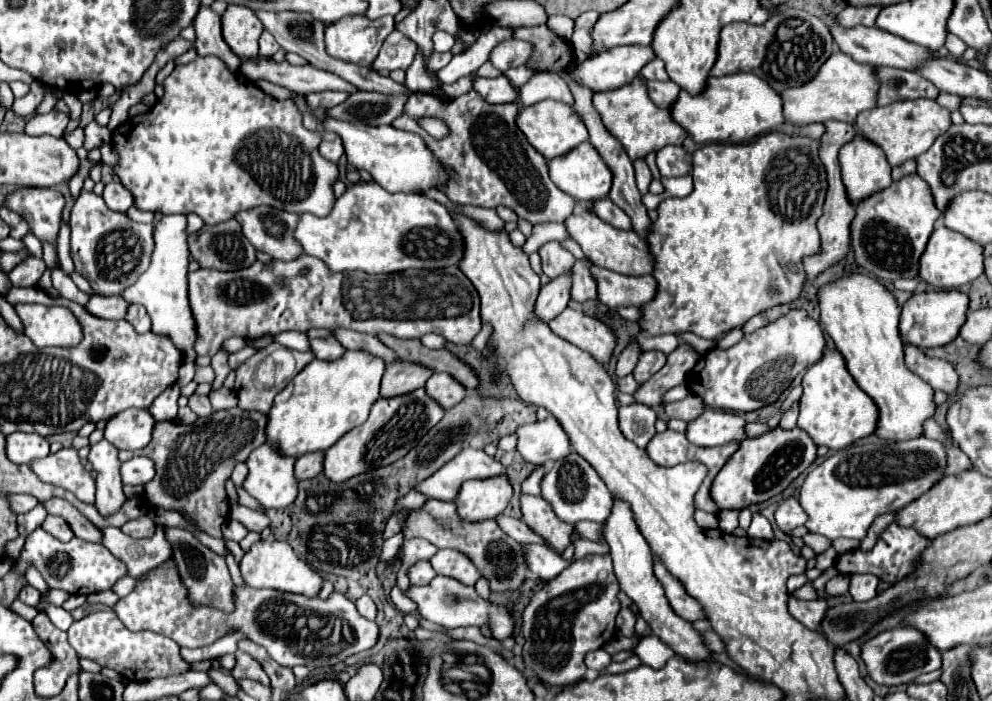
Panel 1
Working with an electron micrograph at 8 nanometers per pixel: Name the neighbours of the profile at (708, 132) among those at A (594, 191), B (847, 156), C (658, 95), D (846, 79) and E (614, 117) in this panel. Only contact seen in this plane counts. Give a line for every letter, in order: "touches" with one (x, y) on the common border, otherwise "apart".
A: apart
B: apart
C: touches (674, 100)
D: touches (781, 109)
E: touches (677, 123)

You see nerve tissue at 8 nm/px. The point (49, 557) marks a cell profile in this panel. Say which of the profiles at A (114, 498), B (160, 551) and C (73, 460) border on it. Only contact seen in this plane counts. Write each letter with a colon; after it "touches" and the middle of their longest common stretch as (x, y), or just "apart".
A: apart
B: touches (116, 557)
C: apart

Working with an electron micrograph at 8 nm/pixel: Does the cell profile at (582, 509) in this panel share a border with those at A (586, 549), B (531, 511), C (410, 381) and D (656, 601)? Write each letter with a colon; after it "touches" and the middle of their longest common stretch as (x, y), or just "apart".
A: apart
B: touches (554, 512)
C: apart
D: touches (610, 513)

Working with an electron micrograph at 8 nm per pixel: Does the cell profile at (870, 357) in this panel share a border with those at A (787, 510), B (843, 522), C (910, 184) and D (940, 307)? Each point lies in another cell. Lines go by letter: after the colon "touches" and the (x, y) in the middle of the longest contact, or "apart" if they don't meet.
A: apart
B: touches (898, 440)
C: touches (873, 276)
D: touches (898, 324)

